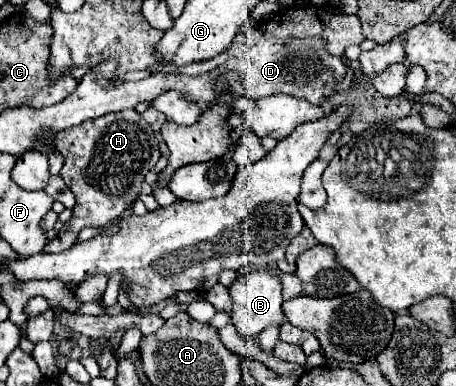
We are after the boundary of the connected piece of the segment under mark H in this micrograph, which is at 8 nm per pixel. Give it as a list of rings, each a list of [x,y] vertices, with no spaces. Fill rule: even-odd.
[[[136,110],[104,114],[70,128],[70,132],[54,136],[54,146],[64,156],[60,176],[76,196],[76,206],[72,208],[72,218],[65,222],[64,231],[50,240],[42,252],[52,254],[67,250],[77,242],[82,228],[104,226],[106,222],[120,218],[122,212],[140,196],[144,176],[158,162],[158,144],[160,142],[150,124]]]

